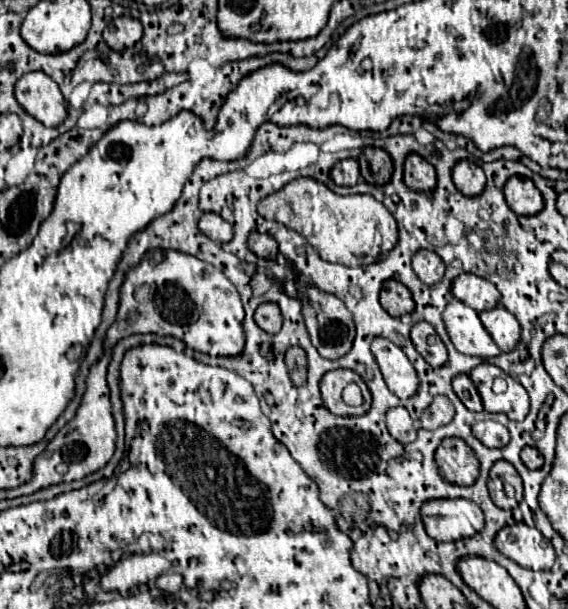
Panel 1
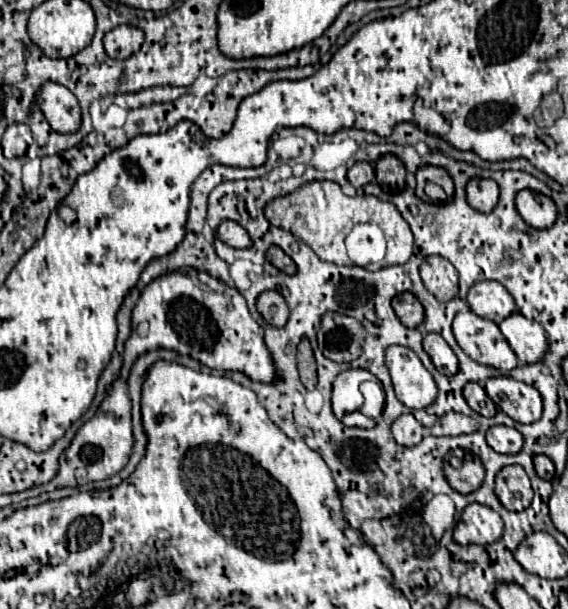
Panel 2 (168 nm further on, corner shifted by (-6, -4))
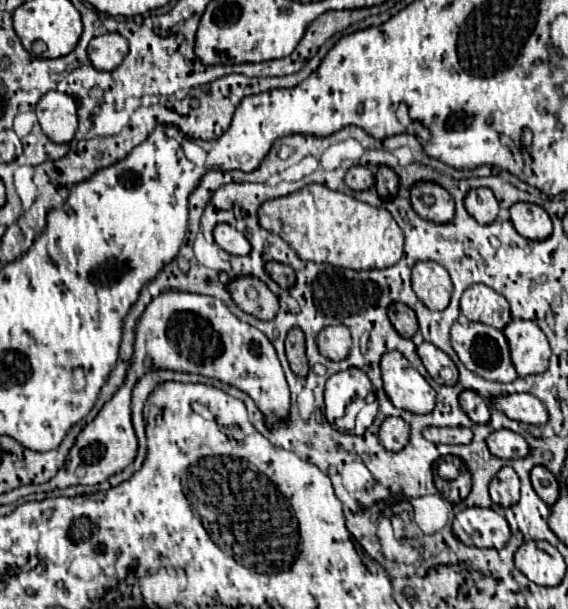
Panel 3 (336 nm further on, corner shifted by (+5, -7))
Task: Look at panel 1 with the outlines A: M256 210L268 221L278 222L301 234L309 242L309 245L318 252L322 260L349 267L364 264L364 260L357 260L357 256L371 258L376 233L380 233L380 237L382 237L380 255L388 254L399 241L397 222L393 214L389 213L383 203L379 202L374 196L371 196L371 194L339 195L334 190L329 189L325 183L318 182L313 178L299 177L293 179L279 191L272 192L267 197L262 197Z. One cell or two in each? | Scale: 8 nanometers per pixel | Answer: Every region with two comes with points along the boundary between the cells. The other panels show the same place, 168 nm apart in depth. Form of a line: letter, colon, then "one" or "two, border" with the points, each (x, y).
A: one

